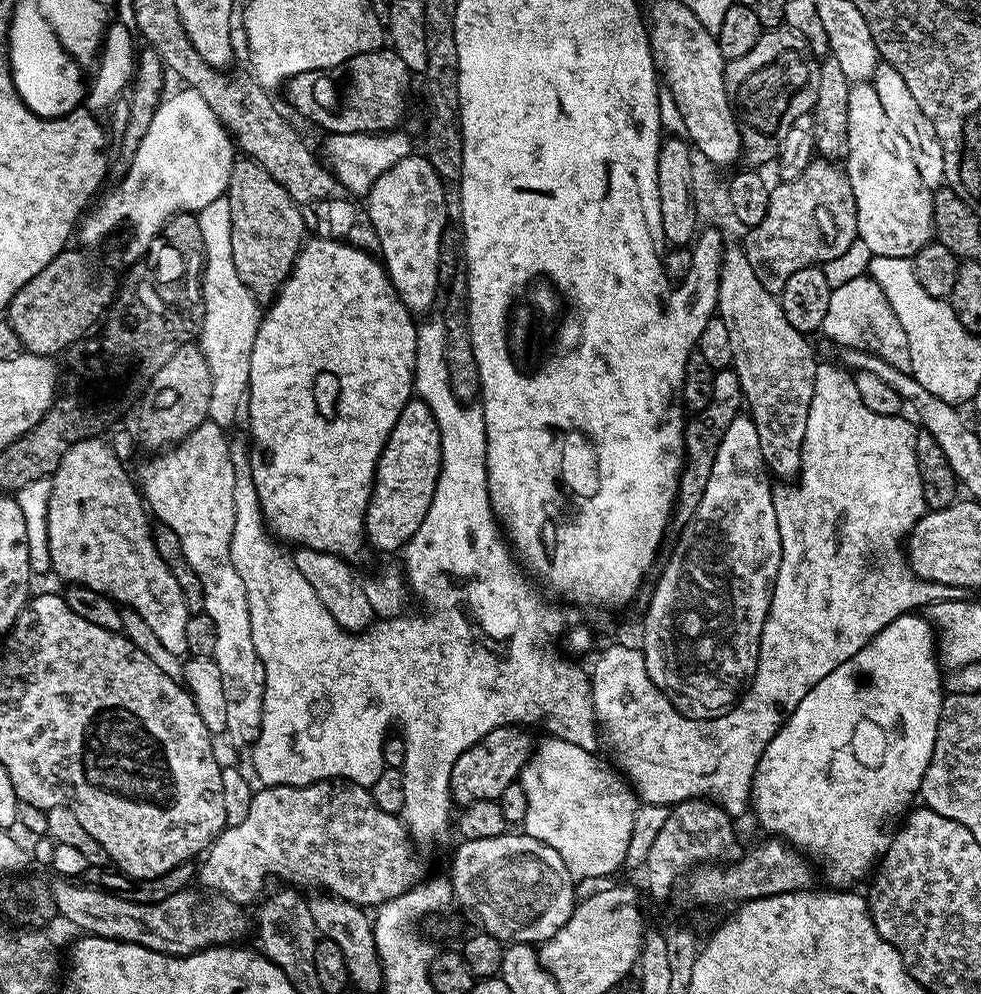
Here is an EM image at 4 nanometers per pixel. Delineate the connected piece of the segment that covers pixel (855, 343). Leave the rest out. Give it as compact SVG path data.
M867 274L856 276L853 280L837 283L830 294L830 307L826 309L826 322L822 329L841 349L858 348L880 356L892 367L908 372L910 369L910 350L906 334L890 306L886 294Z

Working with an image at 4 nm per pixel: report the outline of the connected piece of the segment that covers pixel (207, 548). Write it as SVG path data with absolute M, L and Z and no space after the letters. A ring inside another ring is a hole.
M214 423L197 428L195 441L189 449L176 451L174 462L161 462L153 473L160 471L157 477L143 477L142 496L151 515L178 534L182 542L183 563L192 567L204 591L202 610L214 621L214 631L218 633L211 657L222 673L226 736L238 747L247 749L256 743L262 726L266 674L258 658L258 650L254 650L246 586L242 586L242 578L238 570L234 570L234 562L230 558L230 538L234 534L234 462L228 449L229 437L224 434L225 429ZM184 467L192 474L192 502L186 502L184 496L178 494Z

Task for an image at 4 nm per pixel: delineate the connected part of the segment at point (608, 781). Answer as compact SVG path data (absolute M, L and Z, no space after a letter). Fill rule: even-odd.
M547 739L535 745L520 772L518 782L526 790L528 803L523 835L558 850L566 870L577 881L596 880L623 869L638 809L635 791L615 771L595 760L593 753L565 740Z

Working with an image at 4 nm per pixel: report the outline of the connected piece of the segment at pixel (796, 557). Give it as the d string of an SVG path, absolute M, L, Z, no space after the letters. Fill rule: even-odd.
M821 363L816 370L816 381L814 382L814 398L806 418L806 434L804 435L804 449L800 452L800 474L797 488L788 489L788 486L780 486L775 489L772 501L774 502L774 514L778 518L778 534L780 535L780 565L778 566L778 578L772 591L772 601L766 622L762 626L760 635L760 667L756 674L756 679L752 681L747 692L740 697L738 703L727 709L732 715L732 724L722 724L720 732L732 732L732 740L724 740L724 750L726 754L734 756L734 766L736 766L736 786L738 786L738 804L740 796L752 796L752 778L748 772L748 740L756 740L756 757L761 759L766 750L766 746L774 738L774 734L788 720L788 716L806 698L806 694L826 674L830 674L842 662L854 658L858 650L862 650L879 634L890 622L894 622L899 616L906 616L915 613L917 610L927 609L936 601L961 599L961 589L948 587L942 584L928 583L917 579L915 573L906 563L906 556L896 547L901 547L902 541L908 536L911 529L918 522L920 516L924 515L926 505L922 494L922 478L918 478L918 462L914 454L916 445L917 425L911 420L904 420L903 415L883 416L874 414L874 410L866 410L862 398L858 398L856 381L851 371L845 370L836 364ZM888 556L888 568L876 568L880 564L880 559Z

